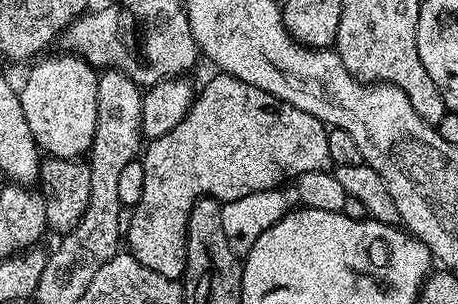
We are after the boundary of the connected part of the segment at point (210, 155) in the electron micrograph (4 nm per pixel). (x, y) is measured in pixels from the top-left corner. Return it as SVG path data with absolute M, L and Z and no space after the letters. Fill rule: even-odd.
M218 72L215 75L203 90L201 87L197 91L184 120L180 120L172 132L164 132L164 136L153 139L145 147L140 158L144 168L144 192L129 211L124 226L124 242L130 245L127 246L129 254L140 260L144 268L152 268L152 272L175 280L181 279L186 267L186 225L196 200L209 197L221 203L240 200L240 196L252 192L272 190L304 172L330 170L332 166L328 156L328 128L316 120L316 116L252 84L244 84L244 80L230 74Z

